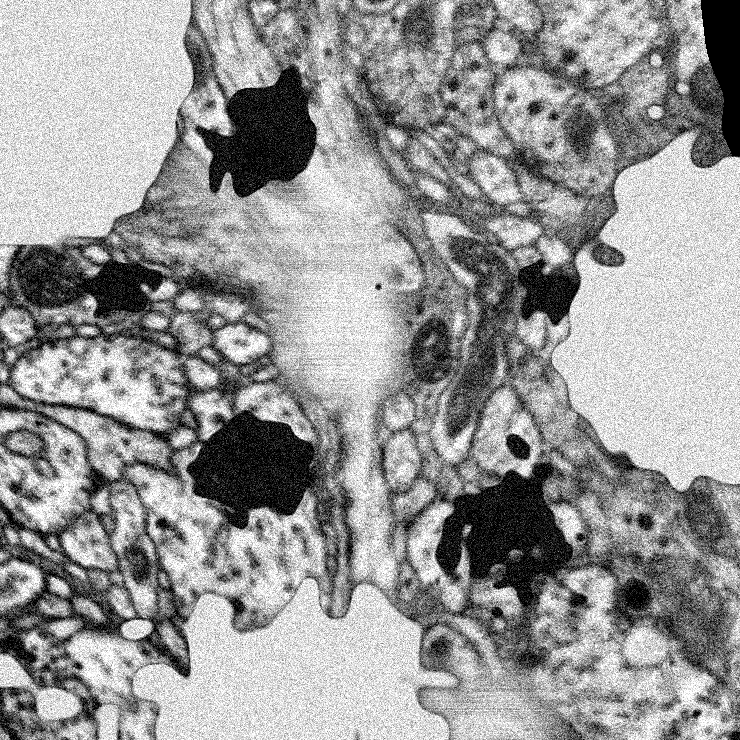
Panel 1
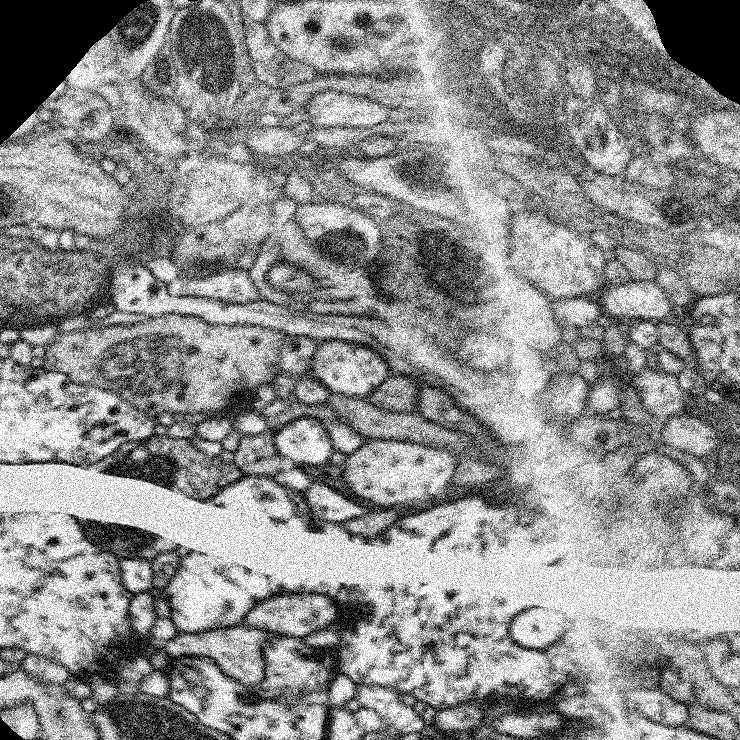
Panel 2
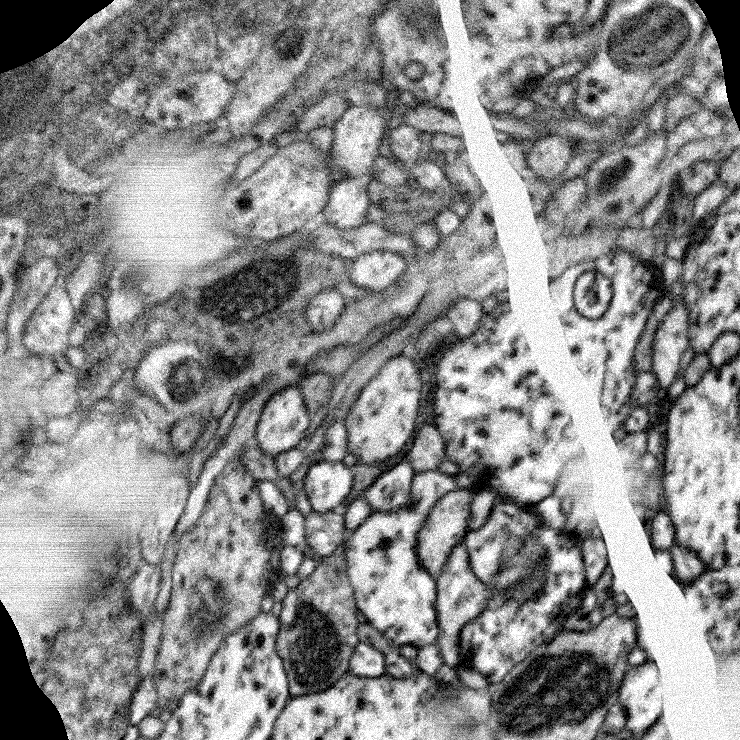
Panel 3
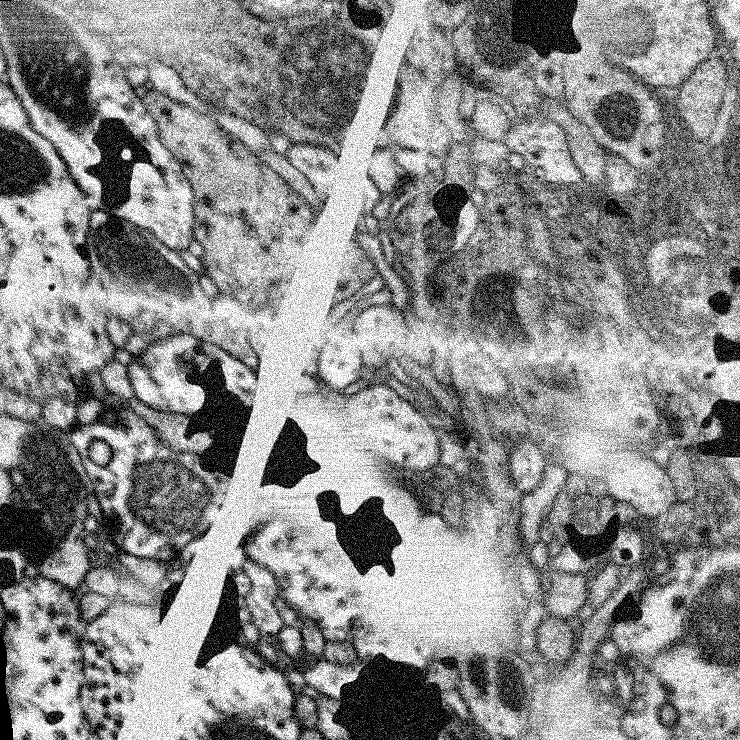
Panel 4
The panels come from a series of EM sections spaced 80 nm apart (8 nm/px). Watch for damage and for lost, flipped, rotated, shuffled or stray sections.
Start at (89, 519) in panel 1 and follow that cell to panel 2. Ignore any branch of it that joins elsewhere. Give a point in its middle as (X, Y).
(342, 727)

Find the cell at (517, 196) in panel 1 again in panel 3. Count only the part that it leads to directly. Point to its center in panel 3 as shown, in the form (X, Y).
(45, 333)

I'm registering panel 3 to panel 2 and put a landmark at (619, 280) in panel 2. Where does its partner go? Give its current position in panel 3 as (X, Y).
(335, 134)

